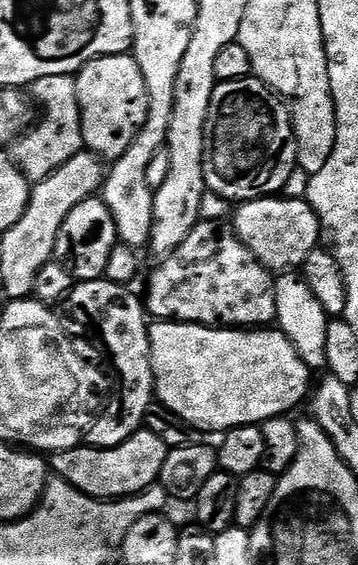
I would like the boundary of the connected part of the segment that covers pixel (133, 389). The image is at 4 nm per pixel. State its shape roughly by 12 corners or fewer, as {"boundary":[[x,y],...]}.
{"boundary":[[76,282],[72,318],[104,341],[120,399],[90,428],[110,449],[154,402],[149,315],[127,285]]}

